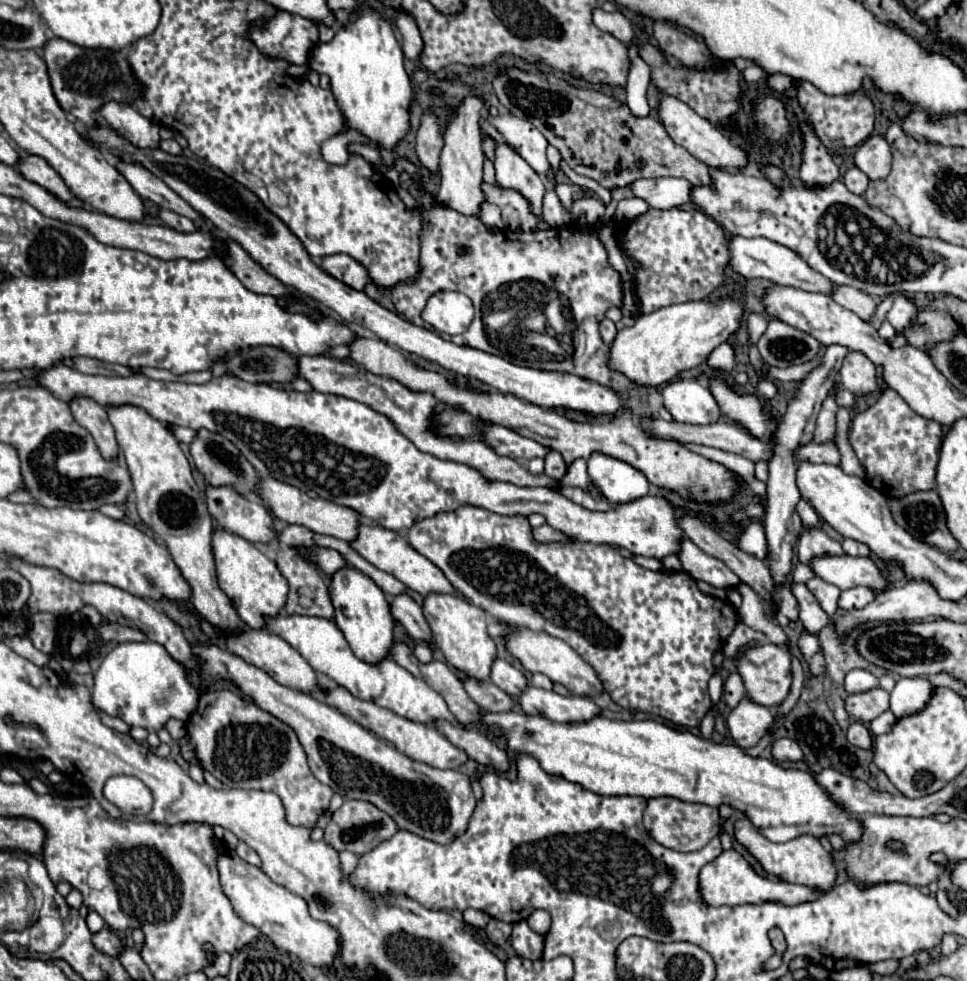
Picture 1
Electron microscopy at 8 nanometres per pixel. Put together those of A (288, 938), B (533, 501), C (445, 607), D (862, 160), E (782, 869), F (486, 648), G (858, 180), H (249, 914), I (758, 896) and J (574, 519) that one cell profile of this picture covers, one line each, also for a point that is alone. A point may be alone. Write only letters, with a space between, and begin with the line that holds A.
A H
B J
C F
D
E
G
I

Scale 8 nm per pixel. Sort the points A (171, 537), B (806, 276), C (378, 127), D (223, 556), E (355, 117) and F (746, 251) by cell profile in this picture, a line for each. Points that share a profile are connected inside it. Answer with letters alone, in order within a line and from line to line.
A
B F
C E
D

